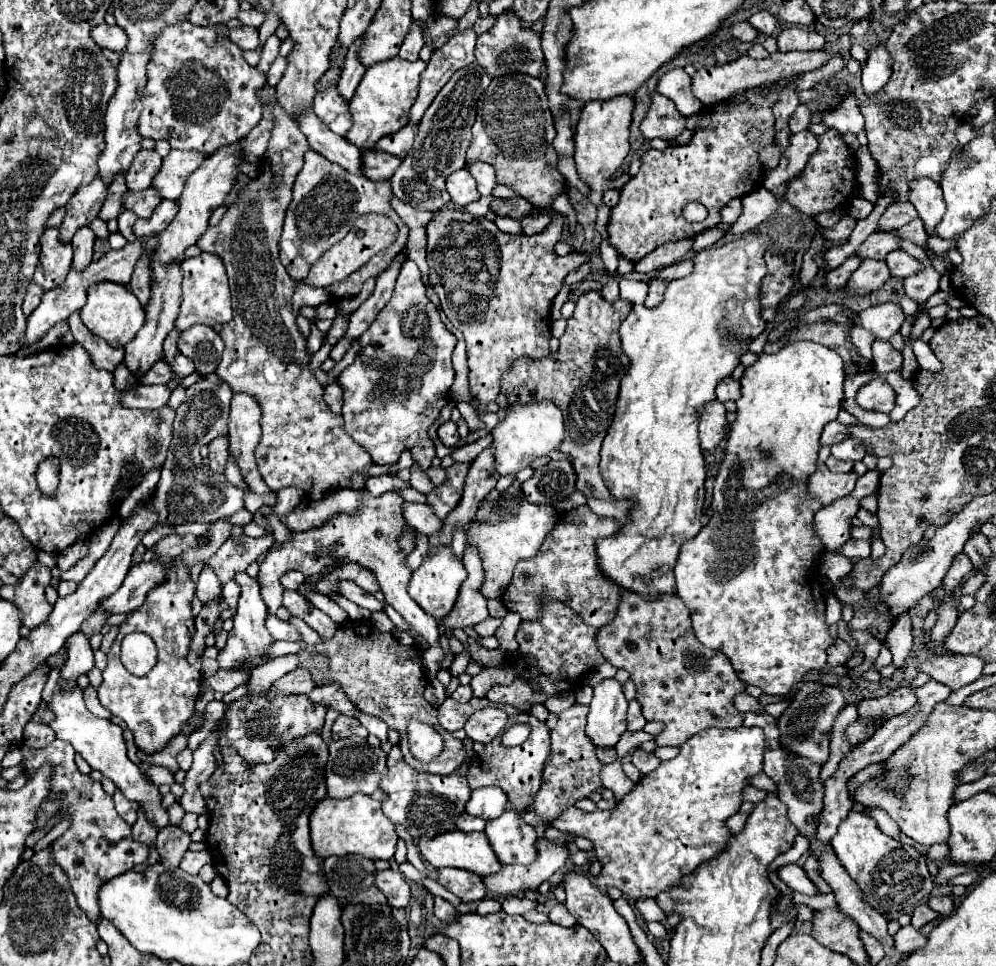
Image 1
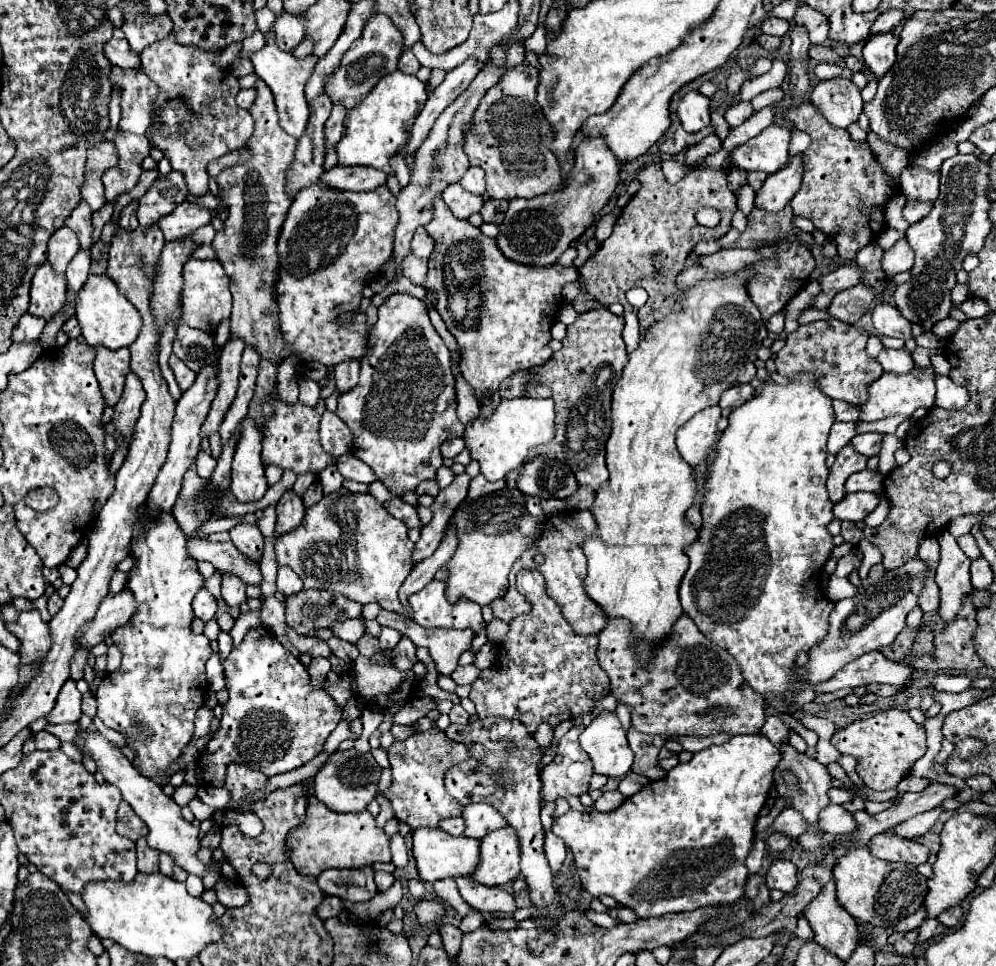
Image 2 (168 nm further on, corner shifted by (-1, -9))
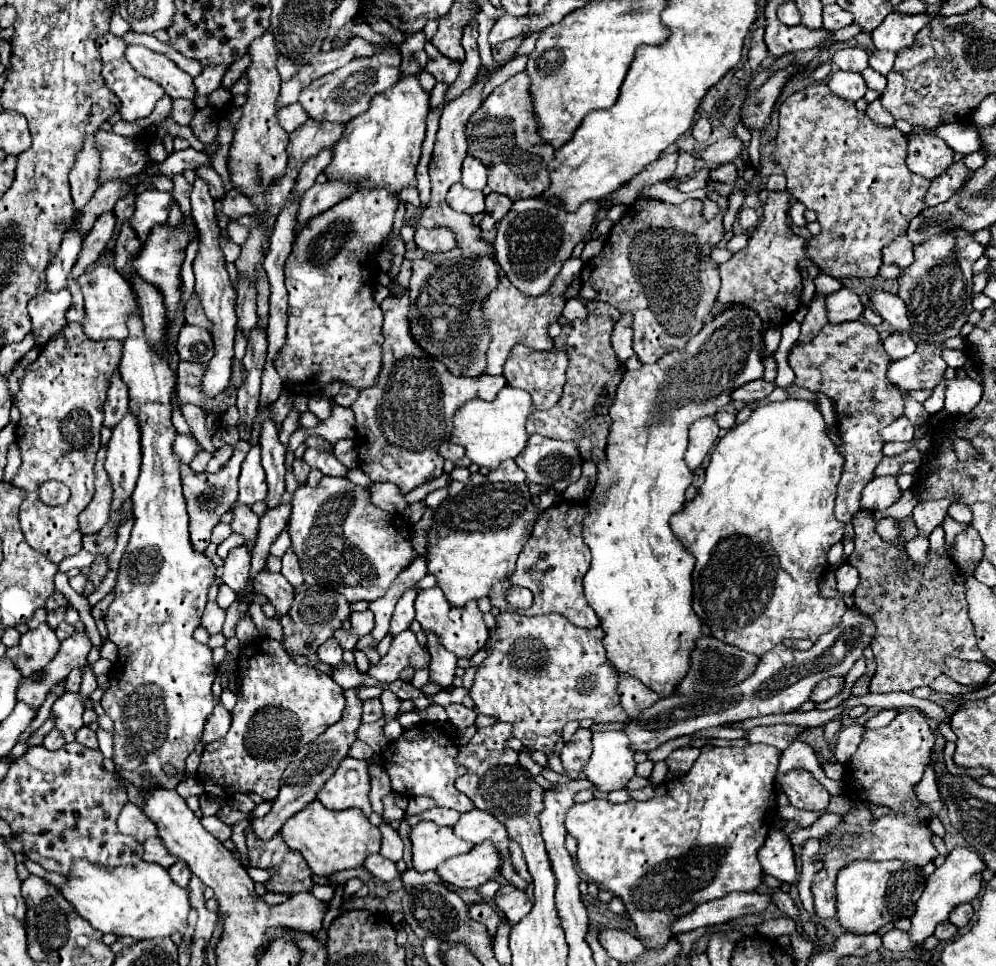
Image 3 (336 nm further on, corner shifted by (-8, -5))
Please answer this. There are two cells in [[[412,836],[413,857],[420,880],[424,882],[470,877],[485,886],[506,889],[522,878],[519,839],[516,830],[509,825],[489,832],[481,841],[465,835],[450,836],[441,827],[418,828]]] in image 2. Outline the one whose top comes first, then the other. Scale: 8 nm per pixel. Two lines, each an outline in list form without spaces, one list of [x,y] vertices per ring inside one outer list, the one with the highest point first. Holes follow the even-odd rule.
[[[511,826],[493,830],[480,841],[481,863],[470,879],[485,886],[509,888],[522,878],[521,848],[517,832]]]
[[[418,828],[412,834],[413,857],[417,863],[420,880],[438,882],[438,880],[471,877],[481,863],[480,841],[468,836],[450,836],[449,833],[437,828]]]

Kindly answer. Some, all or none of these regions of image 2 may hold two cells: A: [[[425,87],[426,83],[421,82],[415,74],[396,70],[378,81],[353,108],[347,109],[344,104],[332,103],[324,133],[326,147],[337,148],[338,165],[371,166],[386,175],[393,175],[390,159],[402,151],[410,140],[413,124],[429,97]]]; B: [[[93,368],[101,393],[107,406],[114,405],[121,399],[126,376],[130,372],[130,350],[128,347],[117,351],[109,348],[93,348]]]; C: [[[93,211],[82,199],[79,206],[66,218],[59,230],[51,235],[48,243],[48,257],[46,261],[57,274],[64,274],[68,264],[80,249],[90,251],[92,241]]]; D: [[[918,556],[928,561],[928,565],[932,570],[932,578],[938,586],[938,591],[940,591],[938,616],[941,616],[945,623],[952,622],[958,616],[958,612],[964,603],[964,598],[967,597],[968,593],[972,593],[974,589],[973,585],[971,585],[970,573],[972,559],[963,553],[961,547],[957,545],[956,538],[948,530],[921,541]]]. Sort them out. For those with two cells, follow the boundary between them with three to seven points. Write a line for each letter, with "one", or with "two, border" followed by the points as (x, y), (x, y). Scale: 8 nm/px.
A: two, border (348, 109), (343, 120), (343, 131), (335, 144), (336, 146)
B: one
C: two, border (64, 225), (73, 230), (80, 248)
D: two, border (936, 535), (939, 555), (937, 557), (937, 565), (933, 570)

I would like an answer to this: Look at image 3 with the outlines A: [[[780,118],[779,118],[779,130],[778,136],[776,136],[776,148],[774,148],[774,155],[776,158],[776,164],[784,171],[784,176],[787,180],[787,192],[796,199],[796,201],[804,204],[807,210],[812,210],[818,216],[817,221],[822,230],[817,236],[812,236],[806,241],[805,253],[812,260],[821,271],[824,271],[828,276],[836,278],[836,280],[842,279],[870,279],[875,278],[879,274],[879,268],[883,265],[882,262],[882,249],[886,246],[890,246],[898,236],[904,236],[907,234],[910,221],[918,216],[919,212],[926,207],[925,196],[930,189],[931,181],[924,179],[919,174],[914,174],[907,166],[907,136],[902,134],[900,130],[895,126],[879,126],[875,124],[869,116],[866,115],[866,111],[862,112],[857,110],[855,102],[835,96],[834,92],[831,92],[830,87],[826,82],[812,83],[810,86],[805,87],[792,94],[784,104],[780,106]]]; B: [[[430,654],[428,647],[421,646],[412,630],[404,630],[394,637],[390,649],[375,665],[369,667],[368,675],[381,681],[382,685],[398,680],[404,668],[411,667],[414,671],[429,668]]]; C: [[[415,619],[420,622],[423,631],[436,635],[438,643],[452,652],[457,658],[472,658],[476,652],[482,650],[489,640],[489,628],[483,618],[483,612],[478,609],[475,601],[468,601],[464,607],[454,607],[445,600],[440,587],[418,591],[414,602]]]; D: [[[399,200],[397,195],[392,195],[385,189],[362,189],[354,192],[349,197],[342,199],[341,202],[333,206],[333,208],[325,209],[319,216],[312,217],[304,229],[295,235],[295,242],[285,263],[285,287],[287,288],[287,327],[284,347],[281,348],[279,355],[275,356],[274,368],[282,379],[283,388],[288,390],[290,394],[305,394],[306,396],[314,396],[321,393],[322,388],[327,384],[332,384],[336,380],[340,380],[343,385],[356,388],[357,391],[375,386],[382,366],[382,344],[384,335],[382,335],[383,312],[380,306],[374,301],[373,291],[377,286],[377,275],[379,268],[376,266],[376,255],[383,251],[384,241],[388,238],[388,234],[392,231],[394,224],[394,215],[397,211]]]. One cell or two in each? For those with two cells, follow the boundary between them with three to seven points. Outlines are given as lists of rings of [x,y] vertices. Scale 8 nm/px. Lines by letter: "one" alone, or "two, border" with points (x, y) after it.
A: one
B: one
C: one
D: one

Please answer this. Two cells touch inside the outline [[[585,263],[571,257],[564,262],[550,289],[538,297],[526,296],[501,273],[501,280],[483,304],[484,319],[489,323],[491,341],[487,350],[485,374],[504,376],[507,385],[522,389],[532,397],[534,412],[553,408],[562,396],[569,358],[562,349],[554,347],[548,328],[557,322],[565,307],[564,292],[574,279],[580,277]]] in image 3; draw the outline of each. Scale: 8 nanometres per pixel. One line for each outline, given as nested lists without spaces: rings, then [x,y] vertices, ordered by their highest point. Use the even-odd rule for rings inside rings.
[[[571,257],[564,262],[562,269],[556,275],[550,289],[545,294],[538,297],[526,296],[512,285],[506,278],[505,273],[501,273],[501,280],[496,288],[490,293],[488,299],[483,304],[484,319],[489,323],[491,341],[487,350],[487,365],[485,374],[498,376],[503,372],[504,362],[512,350],[513,346],[521,343],[528,345],[528,348],[546,351],[554,347],[553,339],[548,334],[548,328],[557,322],[565,307],[564,292],[574,279],[580,277],[585,263],[580,258]]]
[[[518,343],[510,350],[501,375],[504,376],[507,385],[528,392],[532,397],[534,412],[545,411],[553,408],[562,396],[568,362],[568,355],[562,349],[552,347],[550,350],[540,351]]]

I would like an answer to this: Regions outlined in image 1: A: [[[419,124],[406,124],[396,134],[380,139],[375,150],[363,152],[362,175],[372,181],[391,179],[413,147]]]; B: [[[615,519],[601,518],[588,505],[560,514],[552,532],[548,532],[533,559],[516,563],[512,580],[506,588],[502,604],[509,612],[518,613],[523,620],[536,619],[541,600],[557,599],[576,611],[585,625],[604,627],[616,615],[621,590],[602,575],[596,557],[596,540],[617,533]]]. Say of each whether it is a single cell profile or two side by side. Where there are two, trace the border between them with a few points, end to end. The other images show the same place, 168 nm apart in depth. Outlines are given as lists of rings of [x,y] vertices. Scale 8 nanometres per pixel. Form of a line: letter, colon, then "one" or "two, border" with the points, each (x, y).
A: two, border (375, 150), (389, 152), (401, 160)
B: one

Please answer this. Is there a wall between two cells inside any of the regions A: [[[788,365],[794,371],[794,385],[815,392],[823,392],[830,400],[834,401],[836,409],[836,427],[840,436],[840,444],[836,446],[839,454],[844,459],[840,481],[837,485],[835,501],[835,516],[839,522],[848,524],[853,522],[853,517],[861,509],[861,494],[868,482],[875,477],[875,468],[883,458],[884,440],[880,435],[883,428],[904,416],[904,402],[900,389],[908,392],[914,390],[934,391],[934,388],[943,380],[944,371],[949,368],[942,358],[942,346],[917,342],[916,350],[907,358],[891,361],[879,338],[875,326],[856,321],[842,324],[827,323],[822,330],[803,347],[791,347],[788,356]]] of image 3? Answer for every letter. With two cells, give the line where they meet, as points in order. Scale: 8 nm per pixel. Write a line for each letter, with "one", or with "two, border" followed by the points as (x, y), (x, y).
A: two, border (891, 361), (888, 364), (886, 376), (899, 389)

